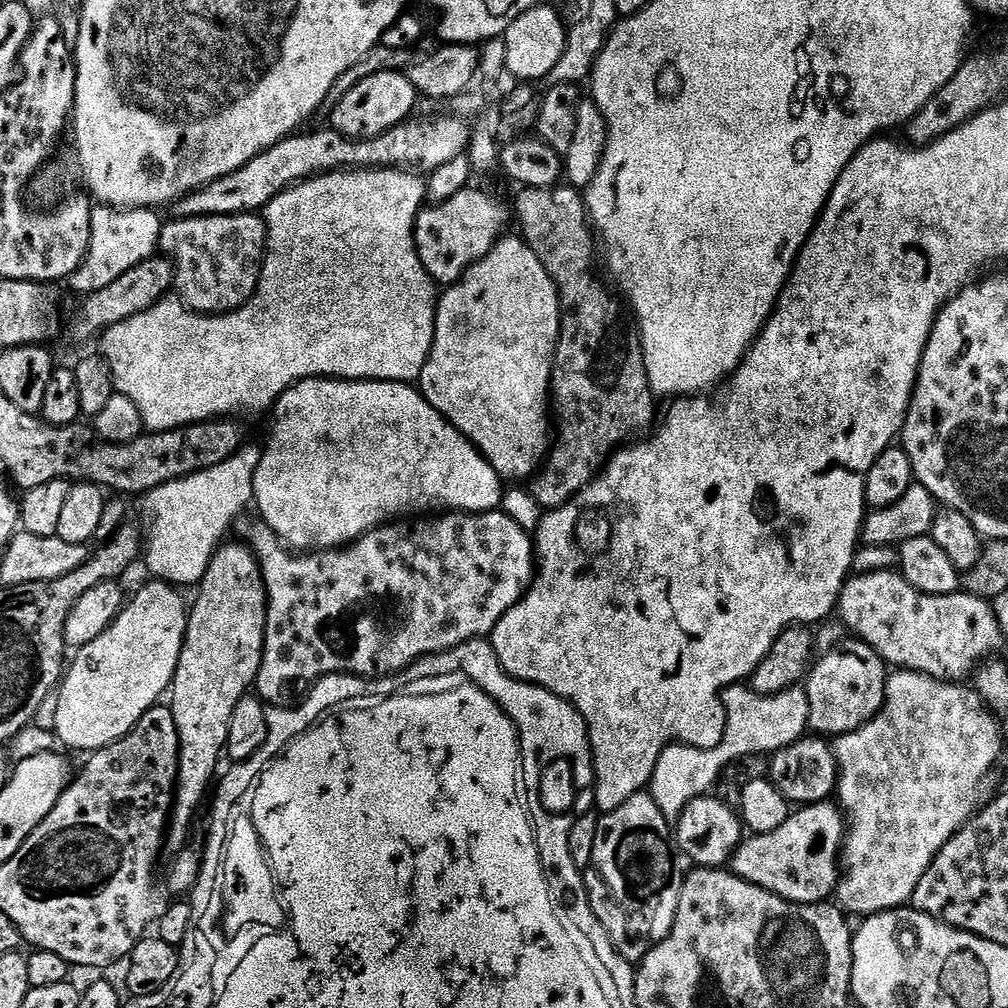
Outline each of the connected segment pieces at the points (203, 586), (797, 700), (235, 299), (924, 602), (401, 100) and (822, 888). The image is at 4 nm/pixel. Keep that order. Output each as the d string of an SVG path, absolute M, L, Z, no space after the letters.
M228 542L217 548L208 572L198 585L198 591L200 593L196 596L196 605L191 605L188 614L182 654L178 658L170 689L170 707L180 735L176 790L170 823L166 829L166 848L167 851L172 851L172 854L185 851L187 844L184 843L187 842L188 831L196 820L196 811L203 806L204 799L205 804L209 799L210 789L217 779L216 767L220 764L220 756L222 760L228 747L234 709L238 707L238 702L242 702L244 696L249 695L260 672L260 663L264 657L264 635L268 625L268 588L264 585L264 571L260 569L260 561L256 559L247 543Z
M733 686L725 691L724 709L728 712L728 725L722 742L713 748L690 748L687 744L671 744L658 758L650 785L650 795L668 821L679 820L688 804L707 796L724 775L724 768L734 758L746 754L771 754L790 746L809 731L808 694L797 686L777 696L767 698L750 694L744 686Z
M243 212L233 216L169 220L161 230L159 251L176 267L174 288L178 299L193 312L209 316L237 312L244 307L260 287L260 277L264 275L268 228L263 219Z
M881 570L867 574L856 574L840 592L838 617L852 631L853 637L873 648L883 658L885 664L896 670L926 674L930 678L945 680L947 684L959 684L968 679L1006 644L1002 626L995 616L992 600L983 600L967 590L945 596L922 594L906 582L896 570Z
M404 72L374 74L370 78L362 78L362 82L358 82L358 86L354 86L354 90L350 90L346 98L342 98L342 102L331 109L330 124L349 140L373 140L383 132L405 123L413 115L411 112L416 100L416 87L409 82Z
M835 803L809 804L795 809L778 830L770 834L749 835L737 848L730 861L735 876L774 893L792 904L823 904L835 893L842 875L842 849L846 835L846 817Z

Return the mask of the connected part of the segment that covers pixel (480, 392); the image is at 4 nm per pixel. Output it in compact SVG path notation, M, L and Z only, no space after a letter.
M505 234L501 236L500 241L492 248L490 254L486 258L482 259L477 263L470 271L464 275L457 284L449 284L443 289L442 295L439 297L436 306L436 333L434 334L434 342L432 343L432 352L428 355L428 361L426 366L422 370L420 379L418 381L418 390L423 394L428 401L430 406L434 406L434 410L438 410L444 415L444 417L458 429L459 432L468 439L468 441L484 455L485 458L490 462L490 466L494 466L494 470L498 475L501 476L505 481L508 482L524 482L529 478L535 477L538 469L543 465L549 451L550 451L550 393L552 390L552 372L556 366L556 347L560 341L560 292L556 289L556 284L552 281L551 274L546 270L546 266L542 266L542 262L538 258L538 254L534 254L534 250L530 250L530 246L521 238L519 235Z

